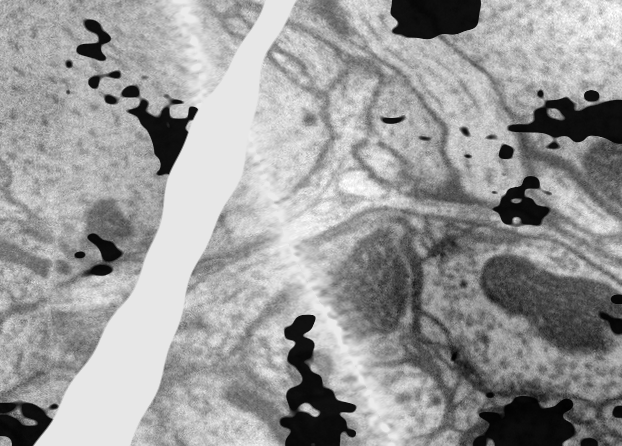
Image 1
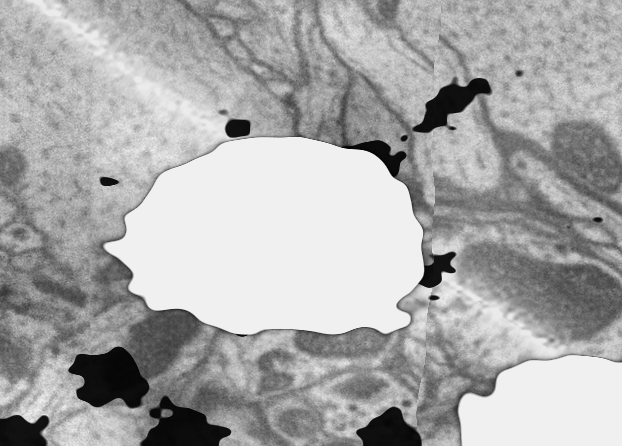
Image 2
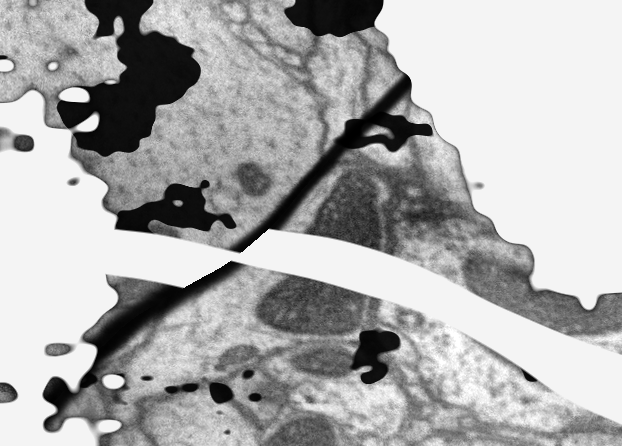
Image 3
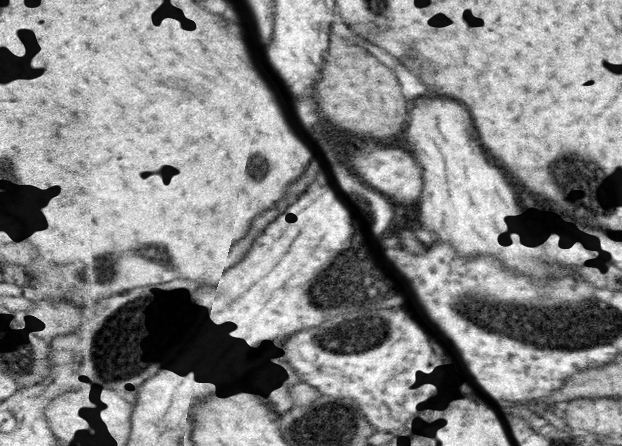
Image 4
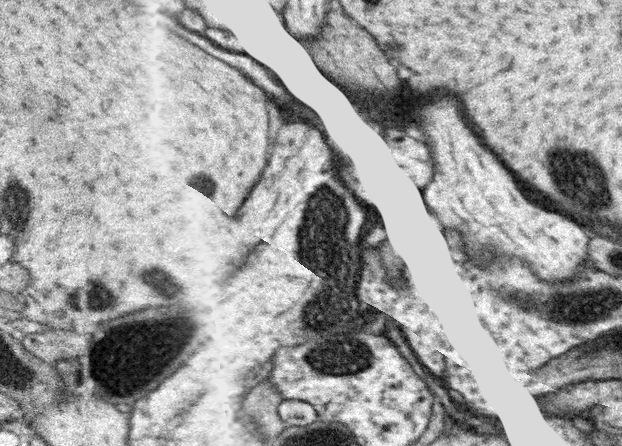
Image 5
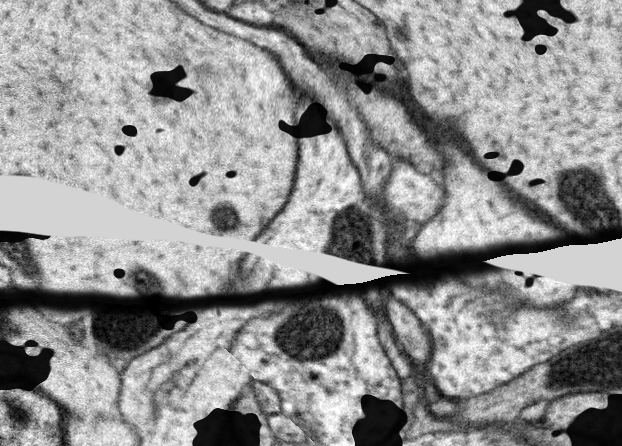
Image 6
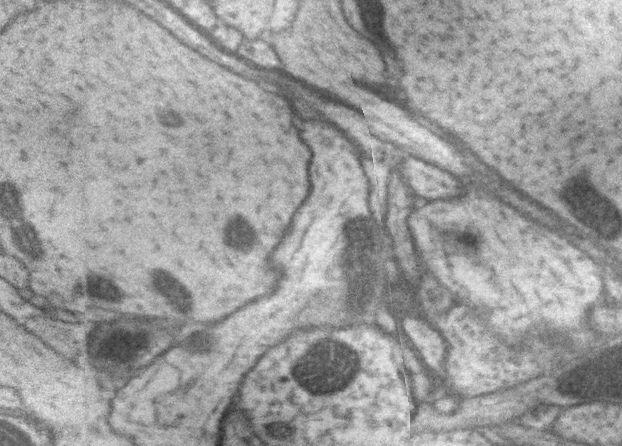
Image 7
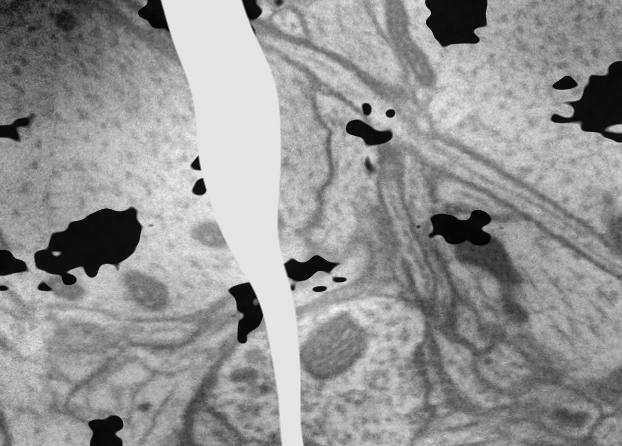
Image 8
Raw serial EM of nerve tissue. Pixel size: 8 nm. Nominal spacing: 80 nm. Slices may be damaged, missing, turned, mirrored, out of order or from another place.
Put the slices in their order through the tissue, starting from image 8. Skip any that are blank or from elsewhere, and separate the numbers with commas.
8, 7, 6, 5, 4, 3, 2, 1

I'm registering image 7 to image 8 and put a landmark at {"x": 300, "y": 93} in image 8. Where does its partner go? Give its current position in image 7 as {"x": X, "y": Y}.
{"x": 269, "y": 118}

